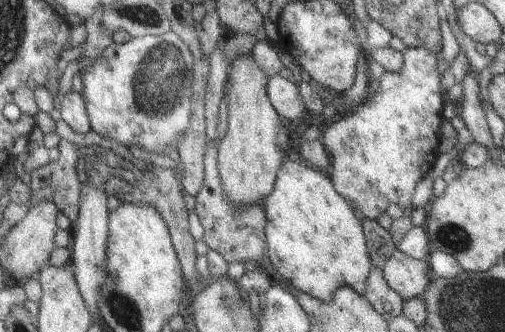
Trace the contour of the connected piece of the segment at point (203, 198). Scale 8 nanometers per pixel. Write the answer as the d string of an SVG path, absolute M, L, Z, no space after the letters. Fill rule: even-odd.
M224 94L218 110L218 138L214 142L208 142L205 147L203 164L205 165L205 176L202 187L195 195L195 213L204 228L204 238L210 249L214 249L222 255L226 263L245 263L246 261L257 261L260 267L260 259L263 256L265 247L265 213L259 204L248 206L244 210L238 210L227 201L224 190L221 186L218 166L217 151L221 137L224 137L228 125L228 102Z

